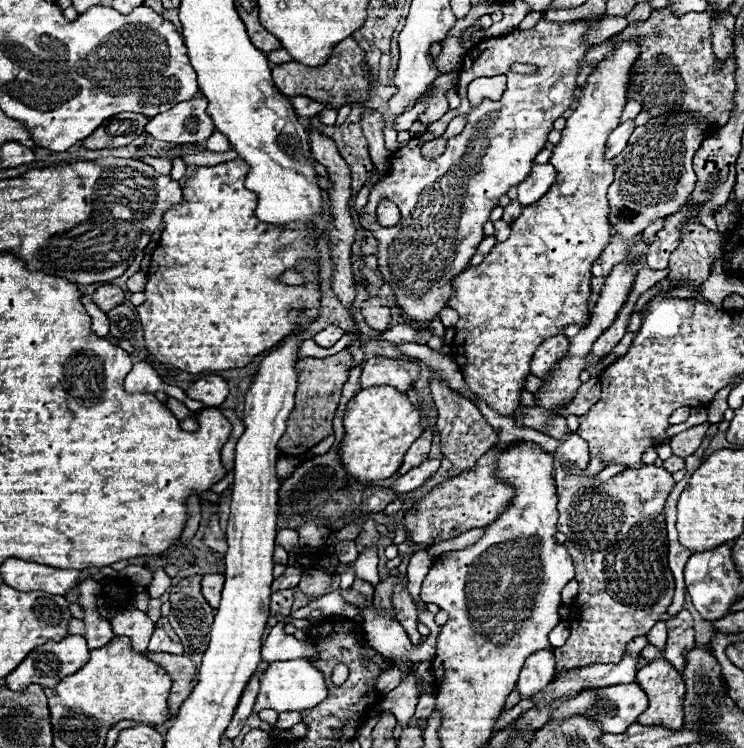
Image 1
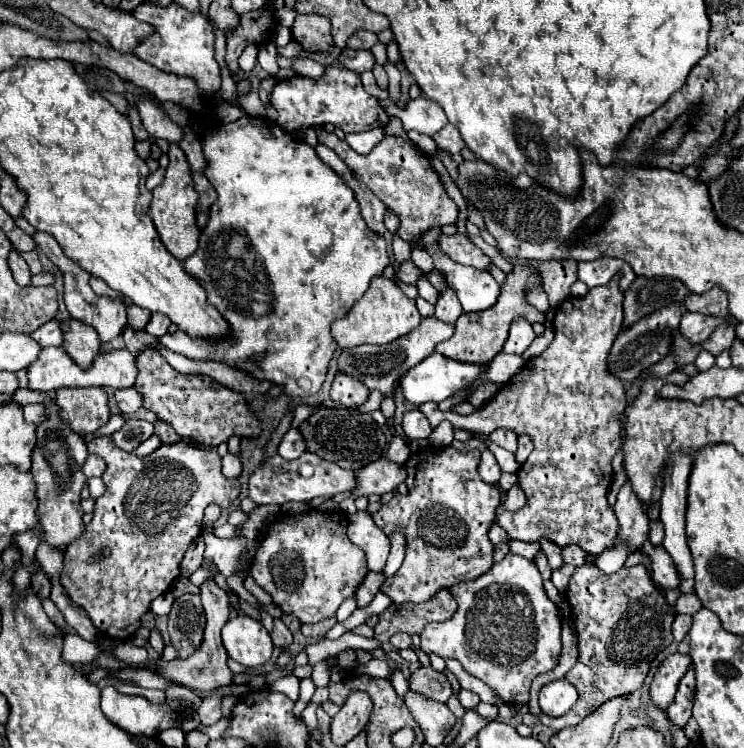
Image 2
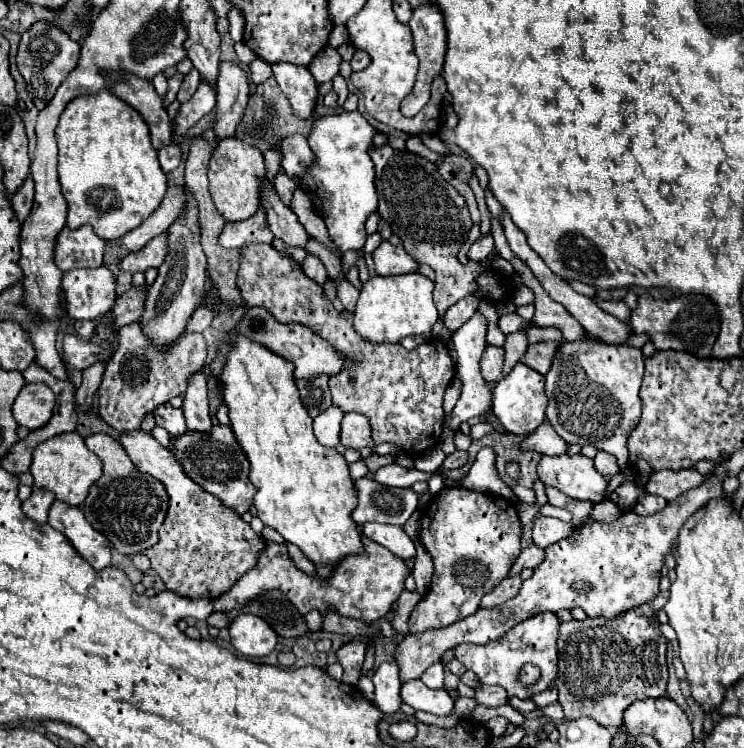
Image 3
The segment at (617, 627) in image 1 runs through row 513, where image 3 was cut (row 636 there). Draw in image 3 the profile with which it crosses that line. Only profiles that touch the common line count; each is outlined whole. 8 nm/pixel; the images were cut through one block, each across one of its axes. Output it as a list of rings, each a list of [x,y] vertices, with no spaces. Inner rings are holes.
[[[656,596],[614,620],[586,618],[584,622],[570,620],[560,624],[556,688],[568,720],[588,716],[606,728],[620,728],[622,714],[632,702],[666,694],[666,638],[656,618],[666,600]]]

